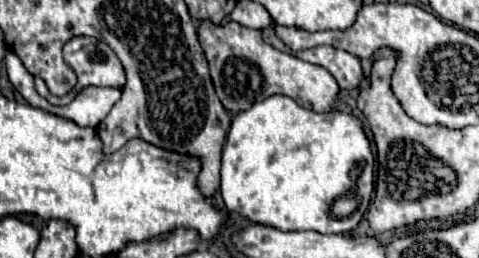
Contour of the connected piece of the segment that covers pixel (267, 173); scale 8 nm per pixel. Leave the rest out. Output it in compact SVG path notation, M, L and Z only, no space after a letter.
M273 95L273 97L267 97L263 99L261 103L255 103L251 109L239 113L233 117L233 123L231 123L231 129L229 129L229 135L225 141L225 147L223 147L223 155L221 155L221 197L223 197L223 203L227 207L227 211L231 213L241 213L245 219L253 221L253 223L261 223L261 225L269 225L269 227L275 227L279 231L317 231L317 233L323 233L323 235L331 235L331 233L349 233L351 229L357 227L357 223L361 221L363 213L351 213L351 217L343 217L343 219L333 219L331 217L331 205L335 201L335 197L351 191L353 187L359 187L361 181L365 181L365 211L369 207L369 197L371 197L371 191L373 191L373 153L371 153L371 147L369 147L369 139L365 137L363 129L361 129L361 123L353 117L353 115L347 115L347 113L341 113L337 109L329 111L329 113L315 113L315 111L309 111L309 109L303 109L299 107L291 97L283 97L283 95Z

